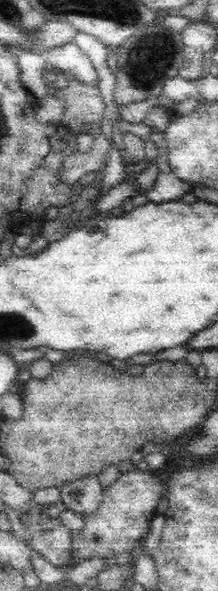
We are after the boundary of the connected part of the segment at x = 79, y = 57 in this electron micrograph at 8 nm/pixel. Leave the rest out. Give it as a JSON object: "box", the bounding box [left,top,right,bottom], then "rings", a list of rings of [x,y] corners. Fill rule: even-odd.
{"box":[50,43,102,88],"rings":[[[76,43],[61,46],[52,52],[50,61],[56,65],[56,69],[70,71],[70,79],[77,83],[82,83],[100,88],[102,86],[102,74],[100,69],[94,65],[92,59],[88,57]]]}

